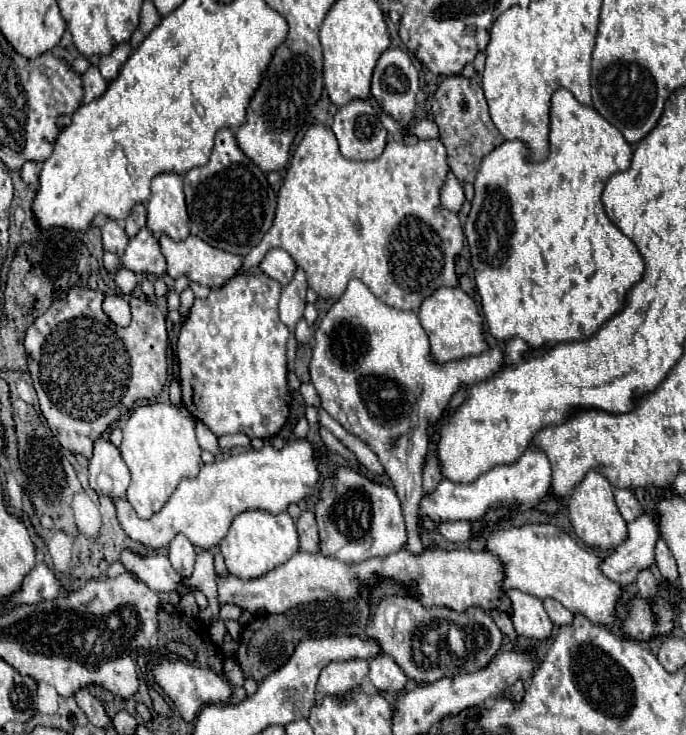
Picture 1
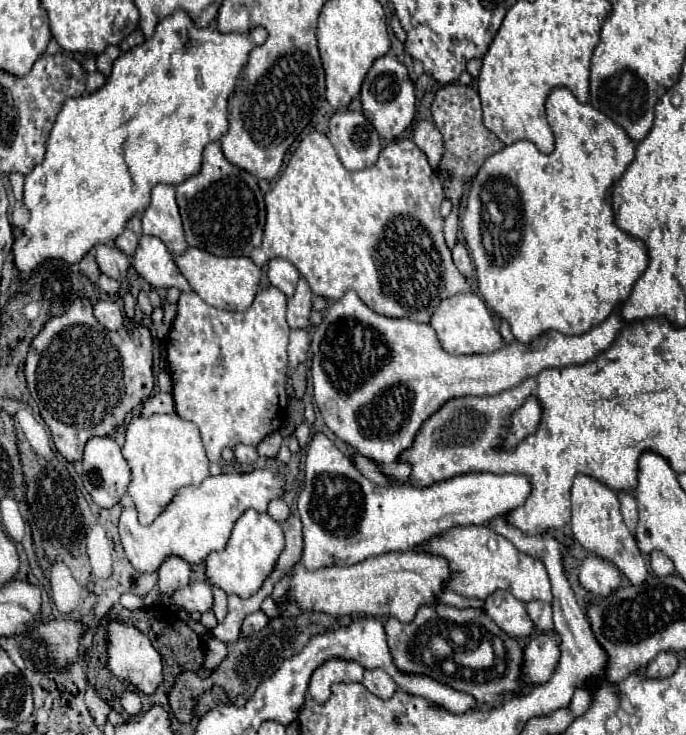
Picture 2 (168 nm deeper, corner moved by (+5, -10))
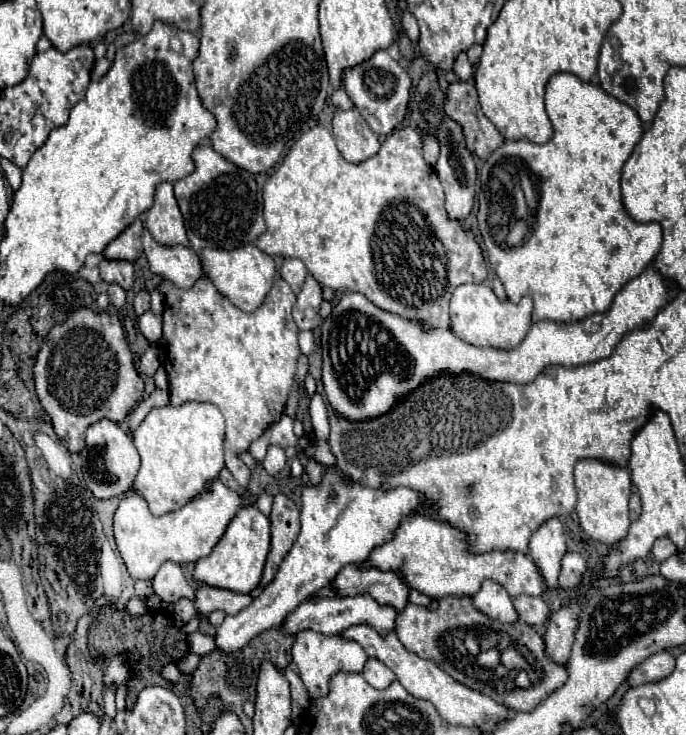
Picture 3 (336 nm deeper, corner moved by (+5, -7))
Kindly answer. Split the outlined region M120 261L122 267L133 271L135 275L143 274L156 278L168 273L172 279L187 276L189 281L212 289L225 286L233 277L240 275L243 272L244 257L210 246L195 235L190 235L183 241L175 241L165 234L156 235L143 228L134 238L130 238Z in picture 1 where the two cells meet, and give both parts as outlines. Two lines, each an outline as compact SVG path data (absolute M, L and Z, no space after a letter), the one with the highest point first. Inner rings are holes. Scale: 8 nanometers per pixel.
M147 228L130 238L120 261L122 267L133 271L135 275L143 274L156 278L165 275L167 270L167 261L161 252L158 235Z
M165 234L158 235L159 245L167 261L168 276L172 279L187 276L189 281L209 288L220 288L243 271L244 257L210 246L201 238L190 235L183 241L175 241Z

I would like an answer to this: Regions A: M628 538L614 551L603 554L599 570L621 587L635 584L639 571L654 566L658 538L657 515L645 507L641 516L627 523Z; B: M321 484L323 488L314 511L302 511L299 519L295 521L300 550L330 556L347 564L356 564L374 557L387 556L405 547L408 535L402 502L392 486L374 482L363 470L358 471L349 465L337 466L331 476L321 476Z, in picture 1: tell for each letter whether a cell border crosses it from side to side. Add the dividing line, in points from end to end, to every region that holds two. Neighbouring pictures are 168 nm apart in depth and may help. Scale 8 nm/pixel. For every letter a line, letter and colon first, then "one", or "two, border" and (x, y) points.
A: one
B: two, border (314, 511), (313, 515), (318, 530), (318, 552)

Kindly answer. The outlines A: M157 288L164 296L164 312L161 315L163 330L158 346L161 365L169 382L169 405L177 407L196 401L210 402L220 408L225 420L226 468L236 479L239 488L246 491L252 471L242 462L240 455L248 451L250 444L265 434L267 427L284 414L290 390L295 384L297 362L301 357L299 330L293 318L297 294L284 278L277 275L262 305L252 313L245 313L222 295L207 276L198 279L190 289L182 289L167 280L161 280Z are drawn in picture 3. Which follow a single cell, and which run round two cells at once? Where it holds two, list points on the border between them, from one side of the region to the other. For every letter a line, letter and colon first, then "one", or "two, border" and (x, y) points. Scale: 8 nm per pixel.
A: one

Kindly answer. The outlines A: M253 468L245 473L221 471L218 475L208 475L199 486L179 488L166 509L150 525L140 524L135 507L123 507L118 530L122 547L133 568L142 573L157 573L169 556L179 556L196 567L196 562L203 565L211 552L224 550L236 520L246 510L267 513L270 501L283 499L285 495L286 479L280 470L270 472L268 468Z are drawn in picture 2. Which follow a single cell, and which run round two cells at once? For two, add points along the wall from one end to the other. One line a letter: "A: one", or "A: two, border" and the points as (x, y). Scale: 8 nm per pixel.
A: one

